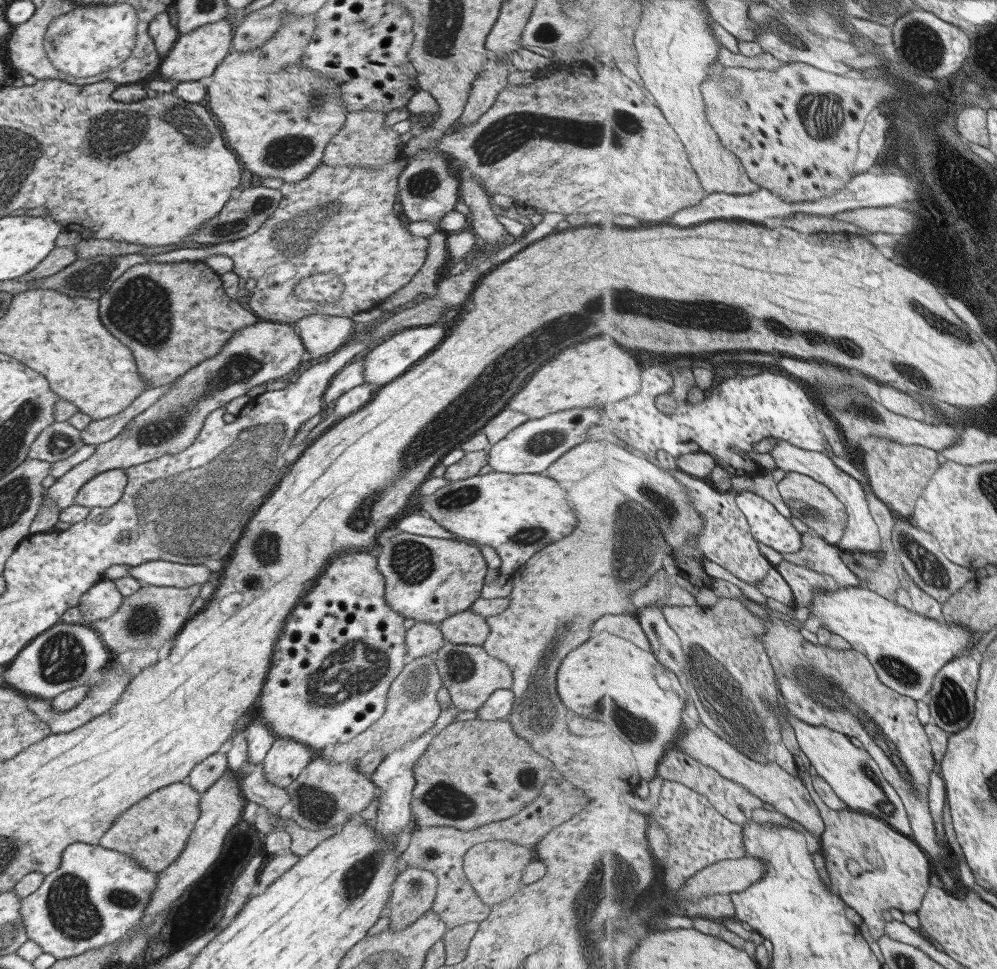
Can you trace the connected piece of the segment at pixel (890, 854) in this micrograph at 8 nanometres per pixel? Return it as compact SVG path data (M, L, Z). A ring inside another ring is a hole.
M818 800L818 808L826 823L826 831L820 836L820 841L831 882L830 889L837 891L848 906L863 918L863 922L870 928L871 936L878 940L886 934L887 920L883 918L885 910L899 909L904 913L917 913L922 908L932 885L930 858L913 838L900 833L879 818L849 808L843 811L832 810L822 800ZM871 844L885 848L883 866L871 864L871 858L865 858L869 852L877 852L877 848L869 848ZM849 860L861 866L863 871L858 876L849 872Z

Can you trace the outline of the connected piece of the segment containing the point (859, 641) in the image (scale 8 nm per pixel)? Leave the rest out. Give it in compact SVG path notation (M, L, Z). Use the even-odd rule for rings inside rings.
M840 587L839 590L823 592L815 596L816 601L810 609L808 619L796 624L810 632L819 632L819 628L838 634L851 644L851 648L866 654L878 671L879 678L899 694L924 701L934 687L935 677L941 669L961 654L967 654L969 649L980 640L981 634L971 633L962 623L941 621L929 618L921 613L912 612L896 602L891 602L877 592L865 587Z

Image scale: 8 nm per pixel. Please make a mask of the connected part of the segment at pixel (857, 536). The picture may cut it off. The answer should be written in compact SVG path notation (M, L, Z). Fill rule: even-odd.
M779 439L777 446L771 450L771 456L773 456L776 462L776 467L783 471L800 472L811 476L811 478L829 487L845 503L846 509L848 510L848 522L845 536L836 546L845 552L858 551L862 553L875 552L881 548L879 526L877 526L877 522L875 522L873 516L871 516L869 502L867 502L867 498L865 498L867 494L865 494L861 482L855 480L853 476L849 476L847 472L843 472L841 468L837 468L837 464L835 464L826 453L803 450L783 439Z

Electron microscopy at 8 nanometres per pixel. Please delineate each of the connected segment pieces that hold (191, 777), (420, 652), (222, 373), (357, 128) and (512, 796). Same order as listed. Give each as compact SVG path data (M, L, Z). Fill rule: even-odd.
M213 753L191 769L185 782L195 793L202 794L228 769L225 753Z
M415 622L404 634L407 659L433 654L443 643L439 625Z
M257 319L255 324L245 326L233 334L223 347L221 347L213 356L199 362L185 374L181 374L175 381L170 384L169 390L159 396L159 398L148 406L143 412L136 414L128 423L109 442L95 445L93 453L82 462L70 468L47 489L46 501L53 503L59 510L66 509L73 504L73 497L76 490L83 486L92 476L111 469L125 469L129 466L137 466L139 463L155 460L164 454L177 454L181 450L187 449L201 430L202 423L206 420L207 415L216 408L227 404L233 398L243 396L249 390L259 390L267 382L282 379L292 370L297 369L298 364L305 360L311 359L310 354L306 352L297 335L297 331L291 324L278 324L274 321Z
M355 110L346 114L340 129L331 137L322 152L322 162L339 168L342 166L367 167L380 169L399 155L403 155L399 136L389 127L381 127L385 113L374 110Z
M477 718L453 721L429 741L424 753L413 765L415 786L411 794L411 812L415 815L416 825L475 830L491 822L511 818L527 804L531 804L531 801L540 795L552 769L552 764L547 758L535 753L527 739L519 738L512 730L509 718L487 722Z

